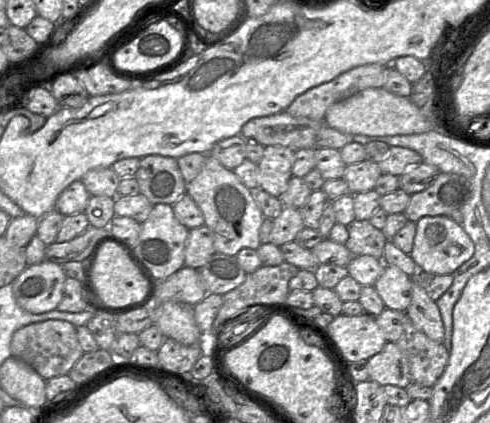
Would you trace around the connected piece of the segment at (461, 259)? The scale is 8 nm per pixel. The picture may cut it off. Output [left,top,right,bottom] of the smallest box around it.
[410,216,474,274]

